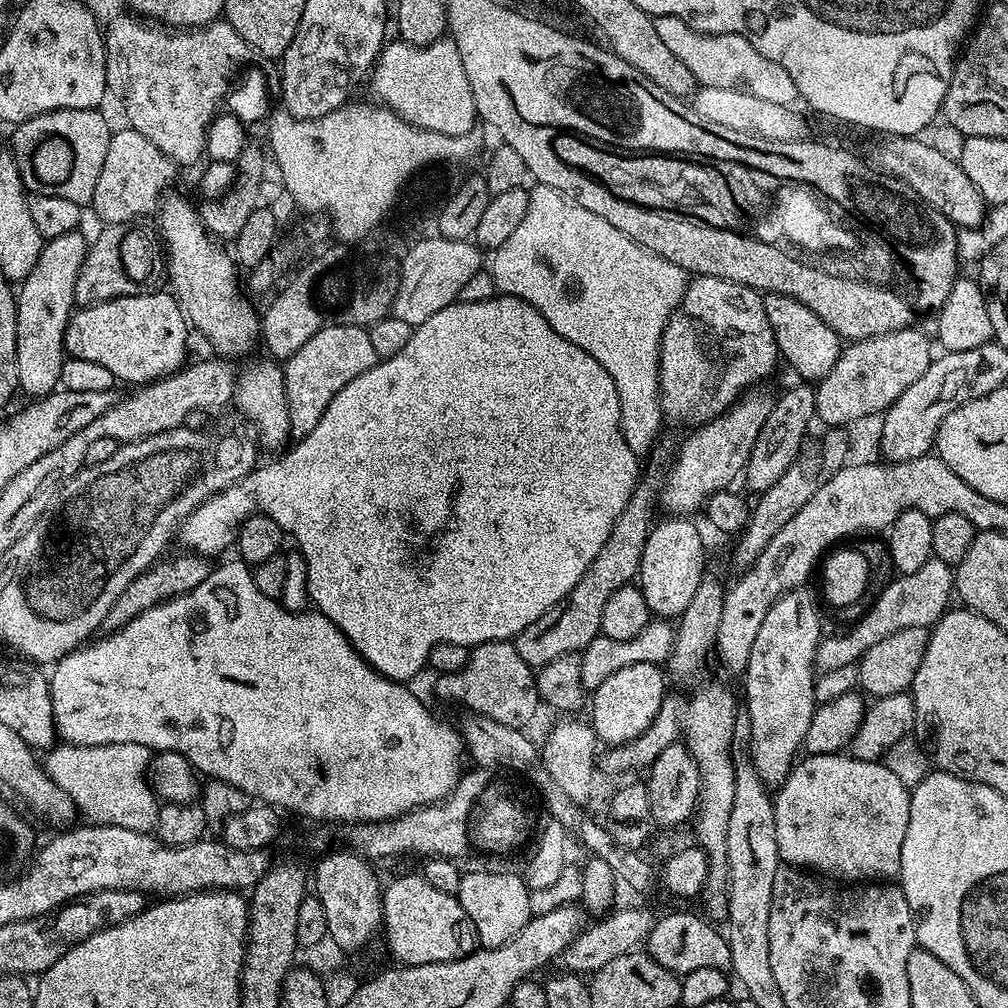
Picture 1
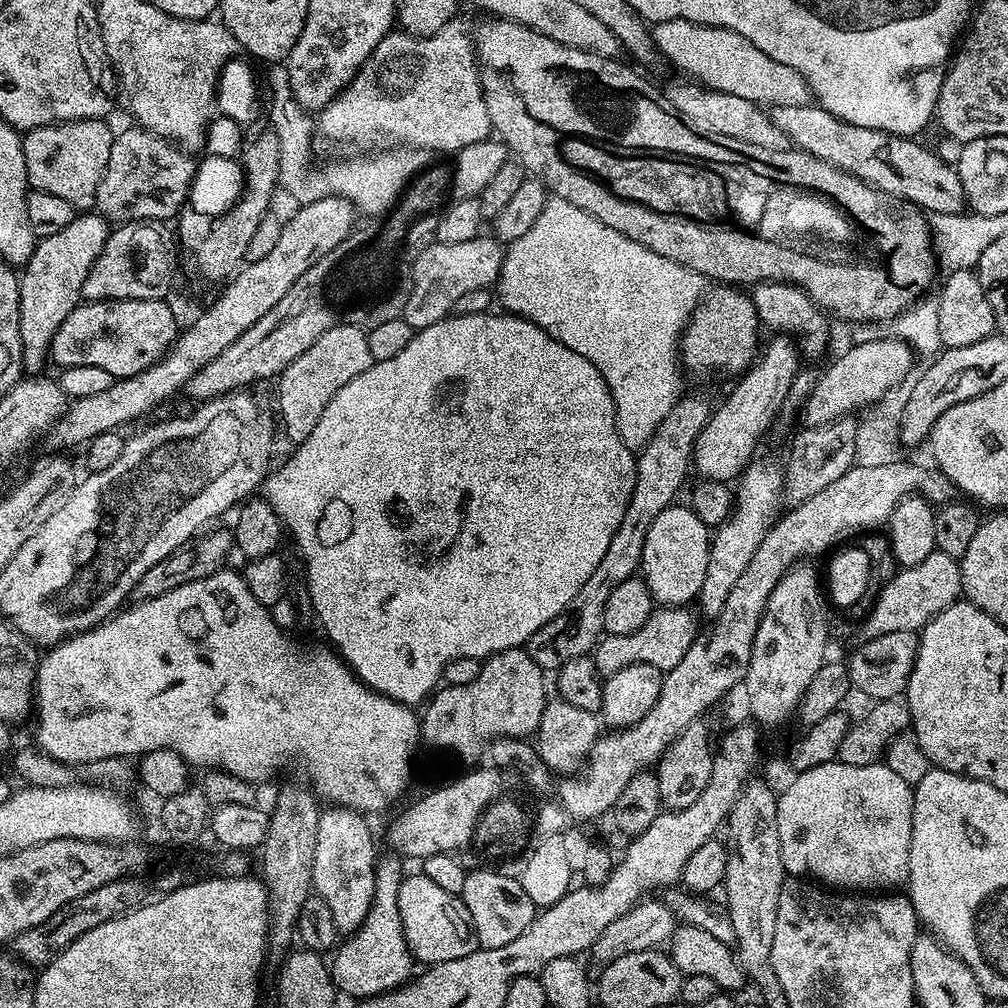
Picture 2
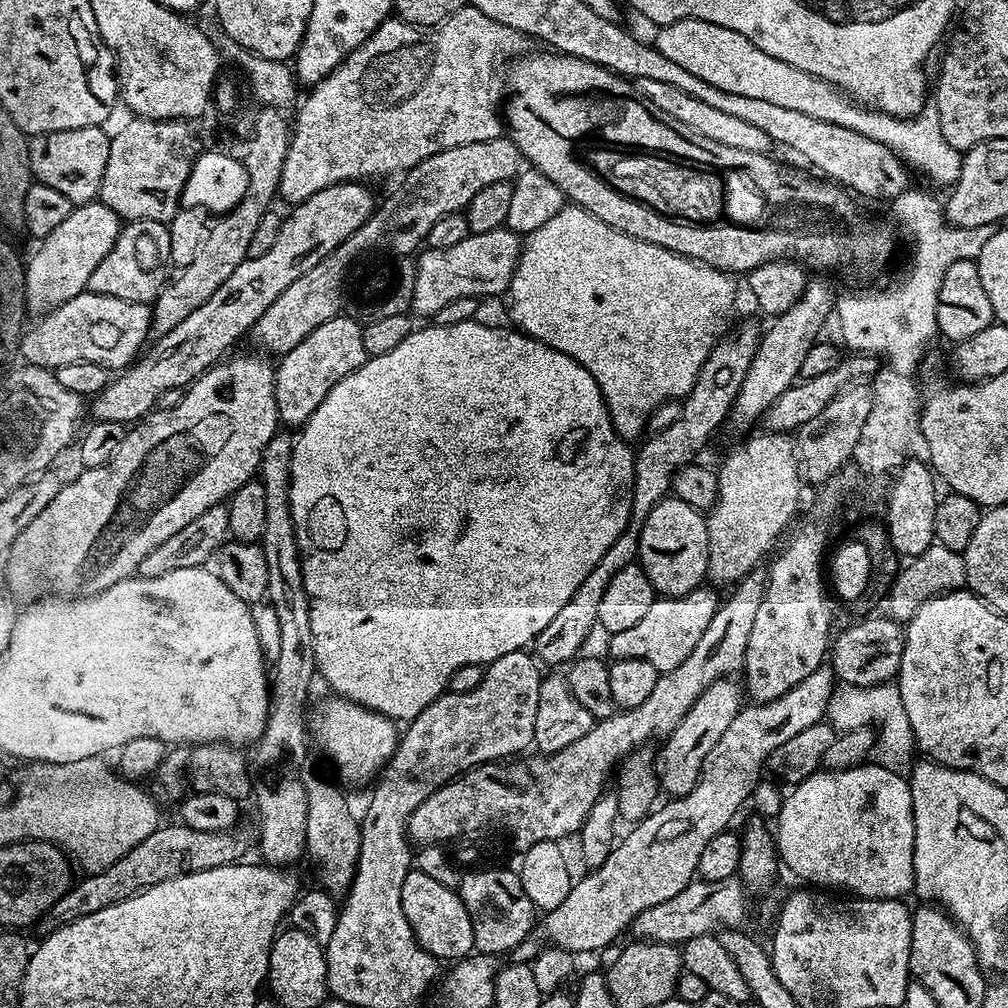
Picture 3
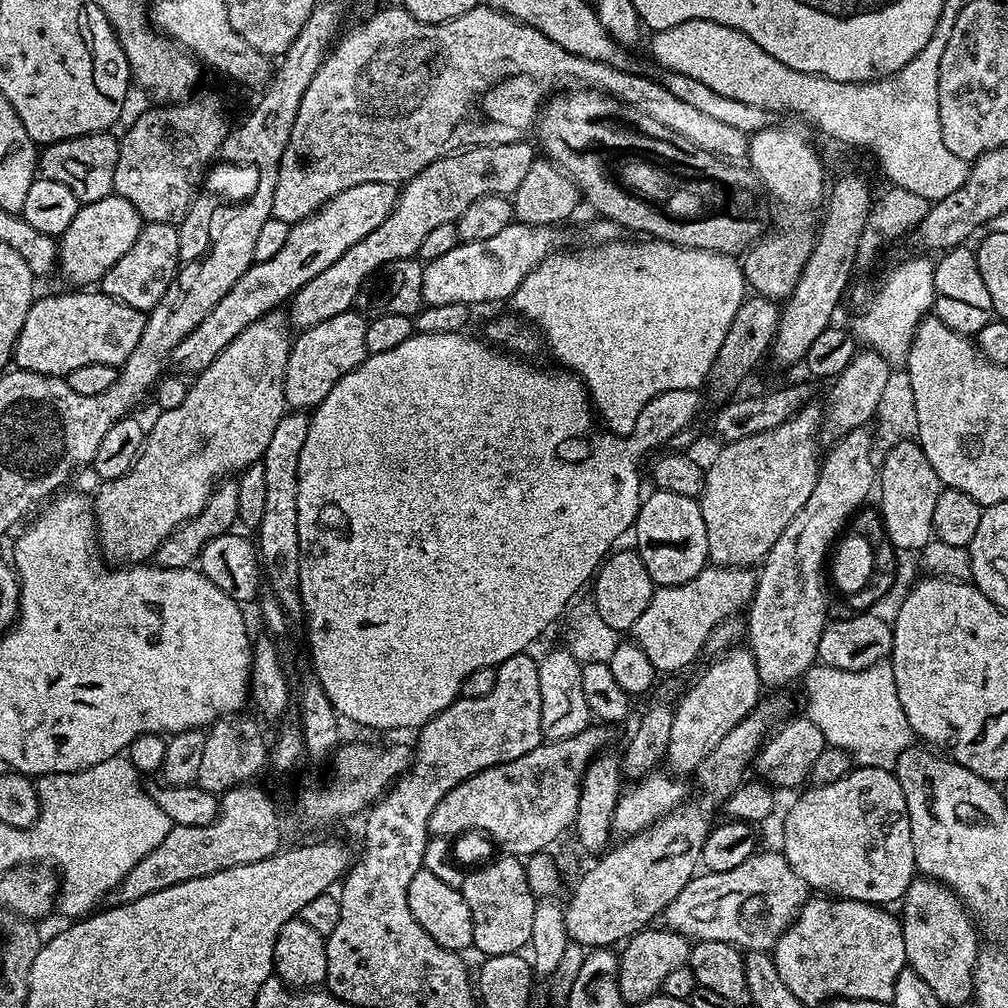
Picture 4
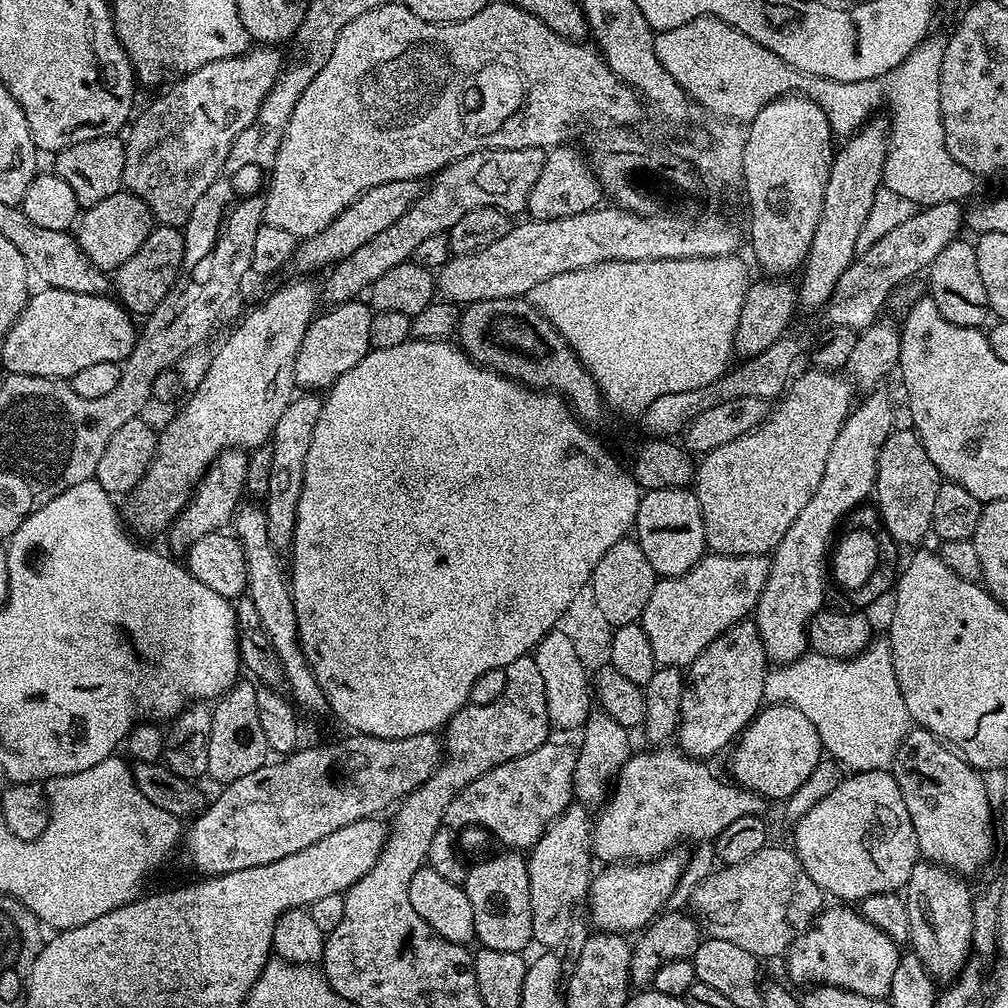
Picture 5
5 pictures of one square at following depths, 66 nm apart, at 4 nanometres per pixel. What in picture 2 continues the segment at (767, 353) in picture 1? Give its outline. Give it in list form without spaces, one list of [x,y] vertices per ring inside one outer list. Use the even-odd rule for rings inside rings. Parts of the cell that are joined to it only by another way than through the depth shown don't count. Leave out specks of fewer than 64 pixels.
[[[716,286],[697,304],[680,337],[680,359],[683,367],[692,372],[736,372],[743,374],[761,347],[762,325],[747,291],[736,286]]]

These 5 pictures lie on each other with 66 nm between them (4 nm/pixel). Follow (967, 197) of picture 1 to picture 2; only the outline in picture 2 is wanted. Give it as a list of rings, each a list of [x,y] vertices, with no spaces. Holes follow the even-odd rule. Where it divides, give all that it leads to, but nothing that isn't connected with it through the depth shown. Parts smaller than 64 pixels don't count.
[[[819,103],[778,106],[770,112],[772,124],[786,134],[799,151],[809,152],[891,196],[903,197],[925,213],[963,213],[962,182],[955,167],[907,136],[893,136],[866,126],[854,126],[830,114]]]

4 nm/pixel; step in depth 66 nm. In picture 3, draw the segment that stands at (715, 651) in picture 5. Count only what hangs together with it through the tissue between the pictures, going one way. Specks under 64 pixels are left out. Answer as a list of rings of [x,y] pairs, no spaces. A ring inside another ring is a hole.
[[[729,678],[711,684],[698,698],[698,702],[690,706],[686,718],[682,718],[678,726],[674,726],[669,736],[663,737],[661,744],[664,745],[659,745],[656,753],[656,777],[661,789],[665,793],[669,792],[669,797],[685,796],[690,794],[690,790],[694,790],[700,777],[702,762],[706,762],[706,754],[710,754],[710,749],[716,745],[718,738],[722,738],[722,733],[730,727],[734,714],[738,714],[742,707],[742,688],[736,682]]]

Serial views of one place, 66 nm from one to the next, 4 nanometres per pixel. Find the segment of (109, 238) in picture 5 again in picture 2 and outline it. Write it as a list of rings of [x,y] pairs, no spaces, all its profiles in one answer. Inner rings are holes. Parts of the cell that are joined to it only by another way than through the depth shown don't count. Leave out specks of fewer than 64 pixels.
[[[99,214],[73,215],[70,226],[37,239],[34,254],[30,254],[27,264],[19,273],[20,278],[20,317],[18,330],[22,334],[22,358],[24,372],[40,374],[45,371],[52,351],[52,339],[58,334],[58,326],[81,303],[84,295],[86,274],[94,266],[102,246],[106,246],[109,221]]]

